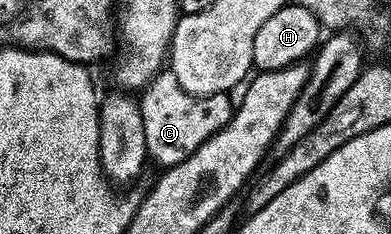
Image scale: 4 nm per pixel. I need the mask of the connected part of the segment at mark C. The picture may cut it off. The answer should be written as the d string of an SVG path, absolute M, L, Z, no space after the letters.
M163 71L158 75L143 97L140 96L139 102L149 156L163 165L162 168L168 169L190 159L207 140L229 127L236 115L236 106L230 94L191 95L179 86L178 78L172 71Z

